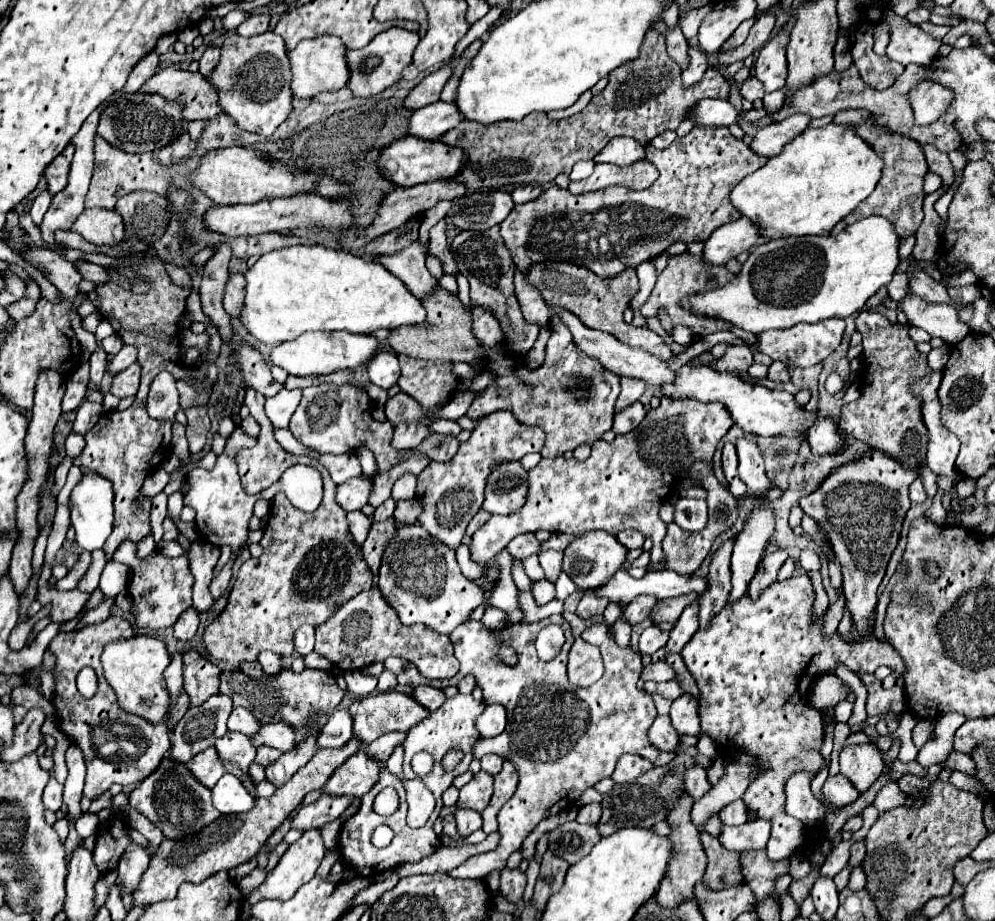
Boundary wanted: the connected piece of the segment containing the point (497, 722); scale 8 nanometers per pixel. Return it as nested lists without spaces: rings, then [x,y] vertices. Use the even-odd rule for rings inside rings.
[[[501,704],[485,706],[485,712],[475,720],[475,726],[477,726],[481,738],[499,736],[505,730],[505,724],[507,724],[507,716],[505,716],[505,708]]]

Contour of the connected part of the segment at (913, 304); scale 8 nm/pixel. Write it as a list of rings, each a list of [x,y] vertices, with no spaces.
[[[913,294],[901,300],[901,310],[905,312],[909,324],[927,330],[931,336],[947,340],[947,344],[957,344],[965,334],[971,332],[969,324],[959,318],[959,312],[949,304],[931,304]]]

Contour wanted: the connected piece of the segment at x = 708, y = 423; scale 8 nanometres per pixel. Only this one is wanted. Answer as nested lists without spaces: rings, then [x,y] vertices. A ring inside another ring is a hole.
[[[661,398],[661,404],[651,408],[635,430],[615,436],[613,442],[597,440],[585,462],[575,458],[565,460],[563,456],[541,460],[529,472],[525,506],[507,516],[491,516],[491,520],[473,534],[471,560],[489,564],[517,534],[539,530],[581,534],[599,528],[613,536],[625,528],[639,530],[653,540],[651,560],[661,560],[661,542],[667,530],[667,524],[659,518],[661,504],[675,490],[683,470],[699,460],[711,462],[717,442],[731,426],[733,420],[719,402],[701,404],[689,398]]]

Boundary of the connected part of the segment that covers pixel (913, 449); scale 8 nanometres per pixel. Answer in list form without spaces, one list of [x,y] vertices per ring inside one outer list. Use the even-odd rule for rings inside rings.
[[[863,310],[855,318],[857,330],[863,336],[863,371],[861,396],[845,404],[837,418],[837,426],[847,434],[863,444],[871,446],[873,450],[885,452],[889,458],[897,460],[901,466],[919,474],[921,466],[925,466],[925,452],[927,452],[927,430],[921,418],[921,400],[917,394],[911,392],[911,384],[917,378],[929,376],[933,370],[927,364],[927,354],[917,350],[917,344],[909,336],[909,324],[899,324],[887,320],[879,312]],[[885,330],[885,346],[881,346],[881,332]],[[925,356],[925,358],[923,358]],[[869,364],[867,376],[863,374]]]

